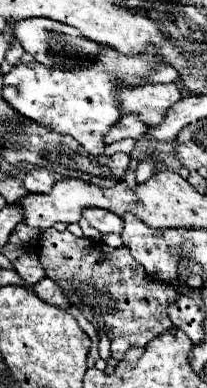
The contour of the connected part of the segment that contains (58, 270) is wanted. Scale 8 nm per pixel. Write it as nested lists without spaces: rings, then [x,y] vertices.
[[[55,227],[45,229],[37,243],[45,277],[61,287],[69,303],[77,307],[93,327],[107,333],[113,359],[121,361],[127,349],[145,347],[157,335],[173,331],[173,323],[165,309],[177,293],[171,285],[149,279],[143,265],[133,259],[129,249],[113,249],[103,241],[75,237],[69,231],[57,231]]]

